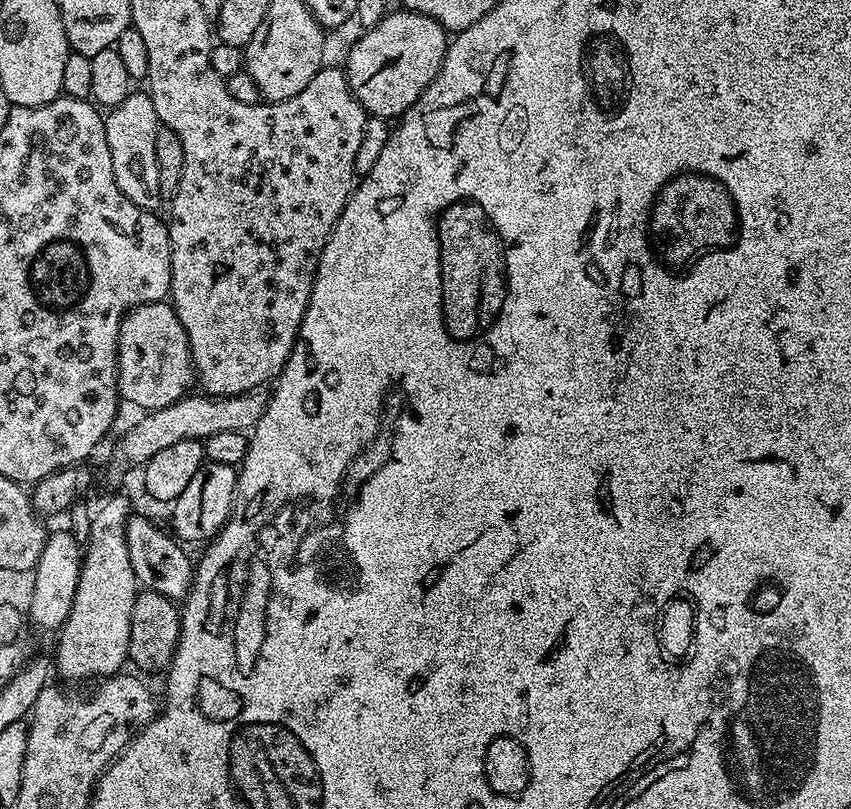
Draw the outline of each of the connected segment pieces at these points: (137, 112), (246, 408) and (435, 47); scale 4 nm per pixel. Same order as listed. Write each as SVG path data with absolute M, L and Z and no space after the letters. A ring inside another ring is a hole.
M144 90L132 91L118 107L104 116L106 142L114 162L114 178L118 182L118 190L122 190L122 194L126 194L134 206L145 210L159 209L162 203L158 186L158 157L154 151L154 138L158 138L161 126L154 102Z
M263 391L247 392L241 396L217 396L207 394L189 395L174 402L162 410L148 412L137 424L132 424L124 432L124 437L116 444L112 452L112 472L120 476L131 468L139 469L147 464L158 450L166 450L166 446L174 446L174 442L183 440L205 441L209 436L222 434L222 430L234 430L247 433L256 427L258 418L262 418L266 396Z
M389 11L378 26L361 31L348 52L348 85L369 116L403 116L434 82L450 43L449 33L437 20L420 12L399 11Z

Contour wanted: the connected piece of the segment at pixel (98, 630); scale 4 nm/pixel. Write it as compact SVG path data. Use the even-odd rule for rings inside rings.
M112 496L100 509L96 512L96 517L92 520L92 525L88 528L88 544L86 540L86 551L82 556L82 563L80 566L80 577L78 578L78 590L74 594L74 606L70 606L70 614L66 618L66 622L59 628L58 637L60 641L56 644L56 660L54 656L54 668L61 672L68 680L92 680L97 678L107 678L115 676L121 671L120 668L126 664L128 660L128 647L130 646L130 622L132 621L132 607L136 601L136 594L138 591L138 581L134 574L134 566L130 566L130 550L126 548L126 524L130 509L128 509L128 500L124 496Z

